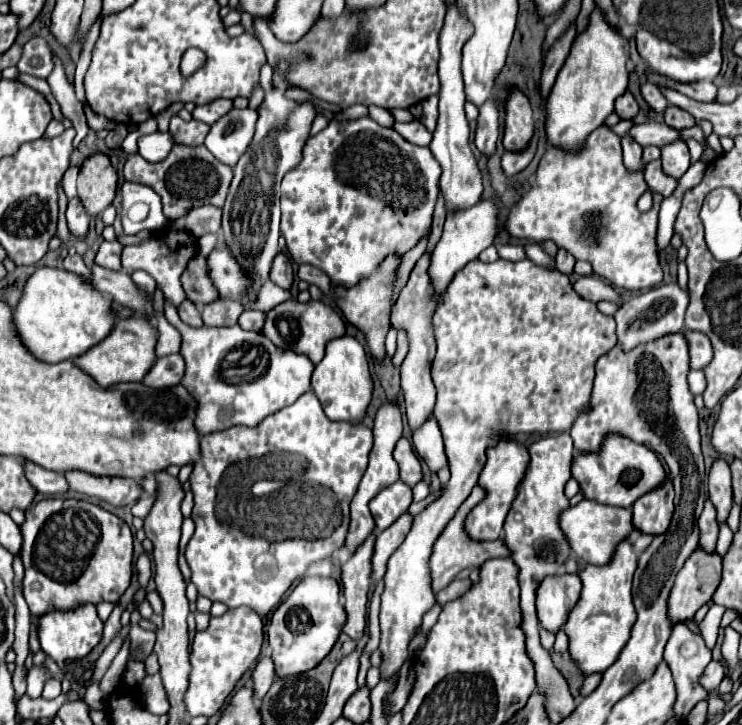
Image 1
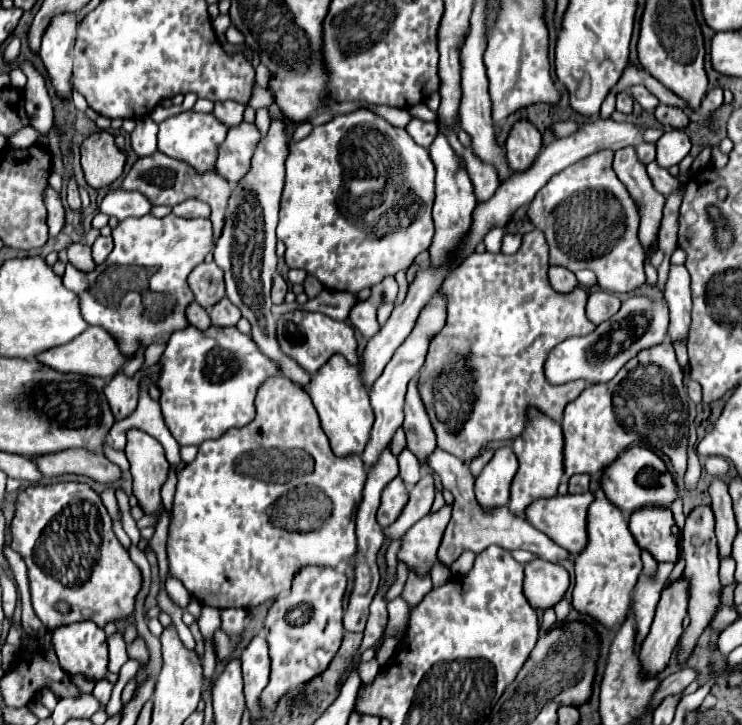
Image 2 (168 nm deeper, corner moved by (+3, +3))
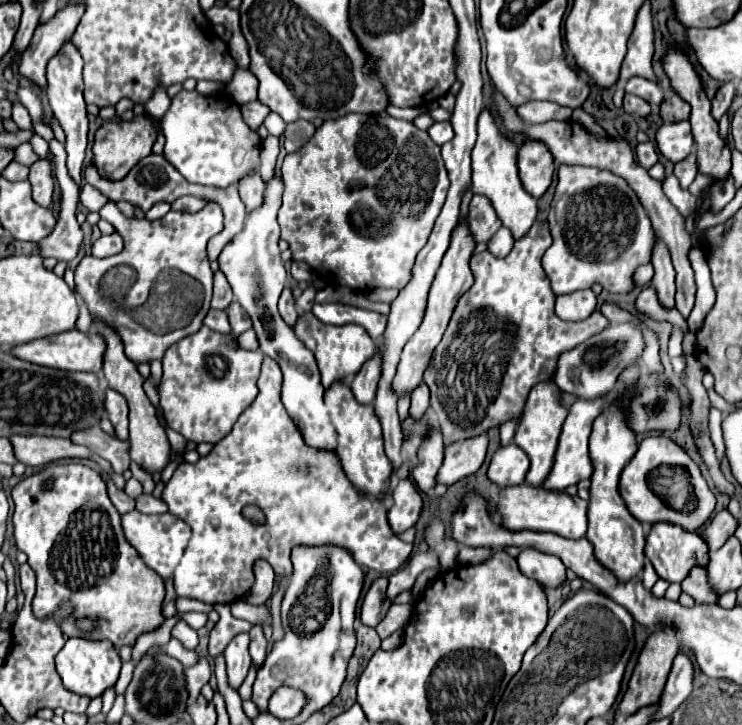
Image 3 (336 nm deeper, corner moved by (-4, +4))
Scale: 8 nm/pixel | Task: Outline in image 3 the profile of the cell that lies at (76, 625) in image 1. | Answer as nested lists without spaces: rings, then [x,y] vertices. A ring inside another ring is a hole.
[[[74,637],[68,639],[64,649],[56,655],[56,671],[68,691],[94,699],[100,697],[106,689],[116,685],[120,673],[120,657],[114,645],[108,641],[88,641]]]

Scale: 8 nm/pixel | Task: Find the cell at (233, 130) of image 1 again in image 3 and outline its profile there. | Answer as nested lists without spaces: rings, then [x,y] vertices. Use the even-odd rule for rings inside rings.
[[[252,173],[248,177],[244,177],[240,183],[238,183],[238,191],[240,191],[240,197],[246,205],[246,211],[254,211],[260,207],[262,199],[264,199],[264,181],[260,179],[260,173]]]

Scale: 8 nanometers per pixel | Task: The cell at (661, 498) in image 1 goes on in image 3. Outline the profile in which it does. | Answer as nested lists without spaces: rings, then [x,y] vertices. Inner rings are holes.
[[[654,523],[646,539],[646,557],[652,561],[656,573],[668,583],[682,583],[692,567],[708,565],[708,545],[698,533],[688,533],[672,523]]]

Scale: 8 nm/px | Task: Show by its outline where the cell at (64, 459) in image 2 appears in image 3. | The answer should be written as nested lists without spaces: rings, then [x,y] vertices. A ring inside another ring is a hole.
[[[12,435],[10,439],[14,455],[20,463],[32,467],[44,467],[64,457],[90,457],[90,449],[76,445],[70,439],[44,439],[40,435]]]

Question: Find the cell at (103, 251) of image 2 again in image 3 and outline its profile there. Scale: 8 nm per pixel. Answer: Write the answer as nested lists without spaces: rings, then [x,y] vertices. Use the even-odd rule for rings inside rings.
[[[118,233],[112,235],[102,235],[94,245],[92,245],[92,255],[94,257],[110,257],[122,251],[122,237]]]

